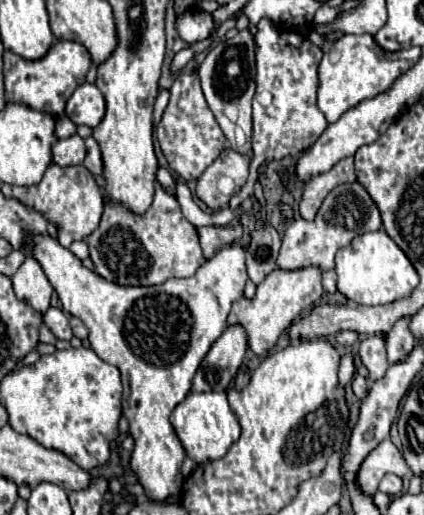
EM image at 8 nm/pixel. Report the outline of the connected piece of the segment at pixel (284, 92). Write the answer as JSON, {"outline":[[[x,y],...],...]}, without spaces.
{"outline":[[[261,19],[255,33],[255,55],[257,55],[257,91],[253,97],[253,163],[249,176],[241,190],[232,196],[231,207],[208,214],[200,209],[193,199],[189,187],[177,178],[176,198],[184,217],[196,228],[207,225],[225,226],[234,218],[234,209],[240,206],[252,192],[258,178],[257,167],[269,159],[283,159],[309,149],[327,127],[325,115],[317,109],[317,89],[319,89],[319,63],[323,51],[315,47],[304,34],[282,31],[273,27],[267,19]]]}

